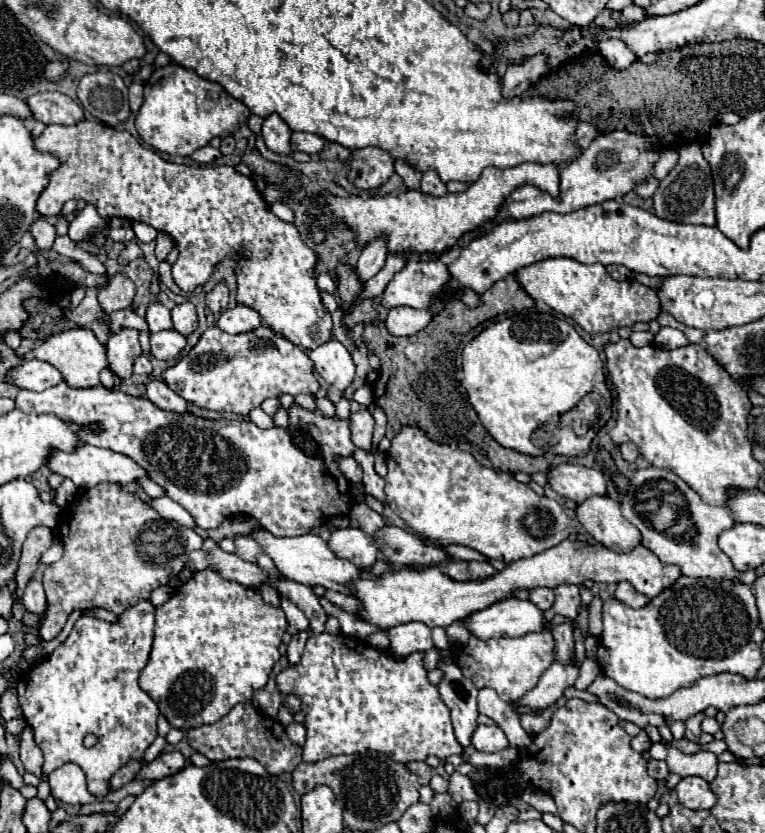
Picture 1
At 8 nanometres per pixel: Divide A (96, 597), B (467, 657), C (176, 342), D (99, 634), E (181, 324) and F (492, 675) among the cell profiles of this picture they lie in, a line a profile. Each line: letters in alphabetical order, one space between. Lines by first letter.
A
B F
C
D
E

